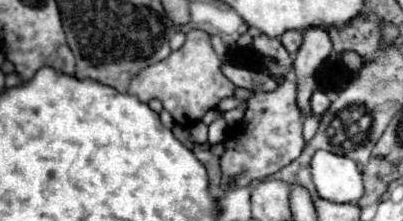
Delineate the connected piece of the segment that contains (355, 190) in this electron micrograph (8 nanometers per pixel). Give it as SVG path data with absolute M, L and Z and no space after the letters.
M317 150L311 160L311 176L317 194L325 200L347 204L363 196L363 180L357 164L327 150Z

